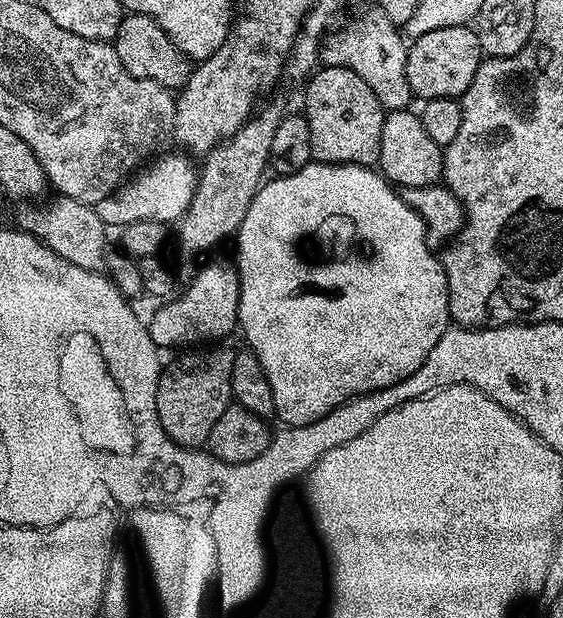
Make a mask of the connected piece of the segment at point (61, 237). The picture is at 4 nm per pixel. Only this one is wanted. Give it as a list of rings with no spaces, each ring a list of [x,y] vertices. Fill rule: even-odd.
[[[58,194],[55,200],[45,202],[26,202],[18,212],[17,227],[30,236],[36,237],[41,244],[47,244],[53,252],[60,254],[72,266],[80,266],[80,270],[102,272],[104,253],[108,247],[106,241],[107,225],[102,223],[97,207],[93,204],[76,202],[76,198]],[[46,203],[47,204],[42,204]]]

